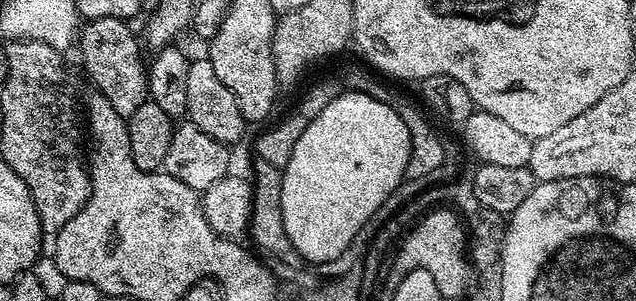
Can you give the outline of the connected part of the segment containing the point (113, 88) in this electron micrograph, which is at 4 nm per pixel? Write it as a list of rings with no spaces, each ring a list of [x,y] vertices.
[[[93,17],[86,22],[83,34],[79,37],[79,57],[83,60],[83,69],[87,72],[87,77],[91,80],[91,89],[100,93],[113,107],[113,111],[121,118],[128,118],[141,107],[143,102],[148,100],[149,90],[147,87],[147,69],[145,59],[139,55],[139,45],[135,42],[135,37],[131,34],[131,29],[126,20],[122,17]]]

